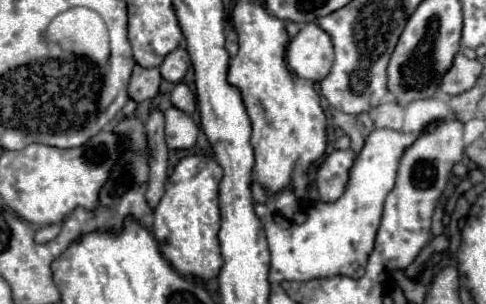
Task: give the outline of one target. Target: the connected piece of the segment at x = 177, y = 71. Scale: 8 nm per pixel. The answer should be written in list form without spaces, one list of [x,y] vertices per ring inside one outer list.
[[[179,46],[177,50],[173,50],[161,64],[161,76],[167,80],[167,82],[181,82],[185,72],[189,68],[189,54],[185,50],[185,46]]]

